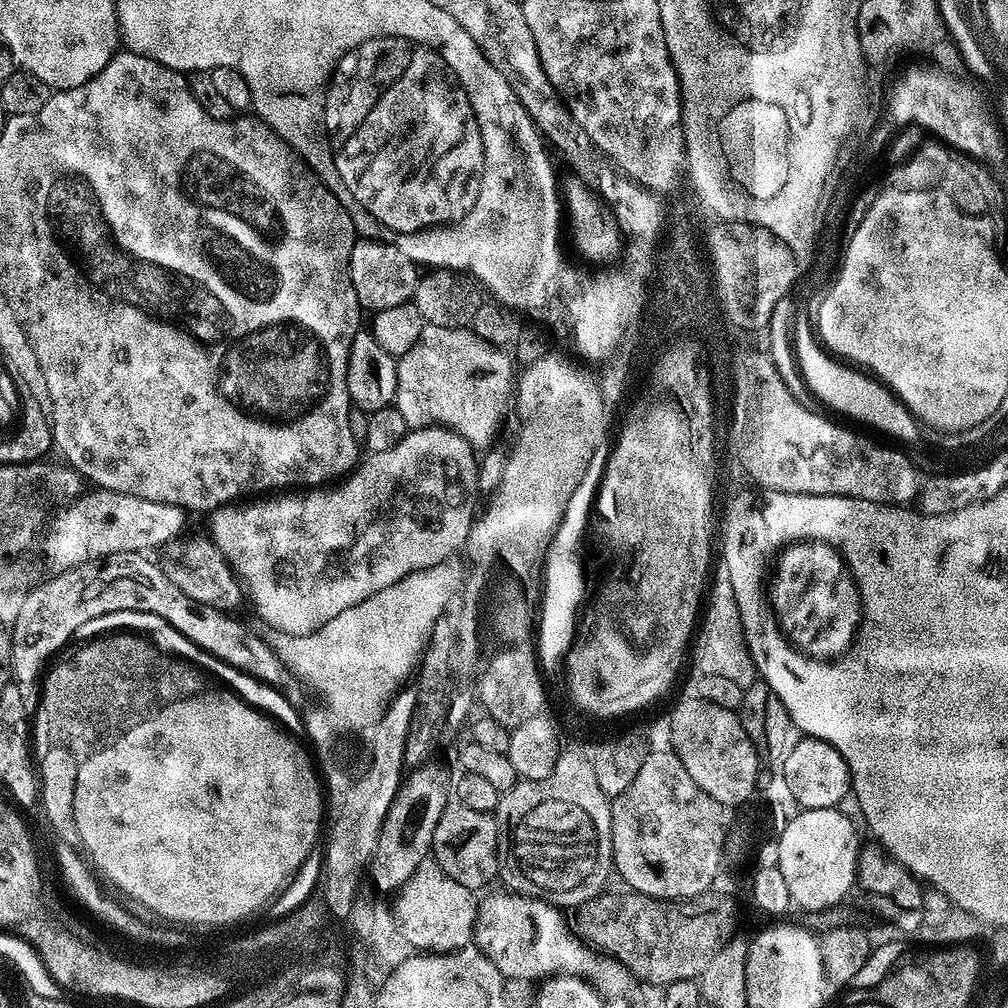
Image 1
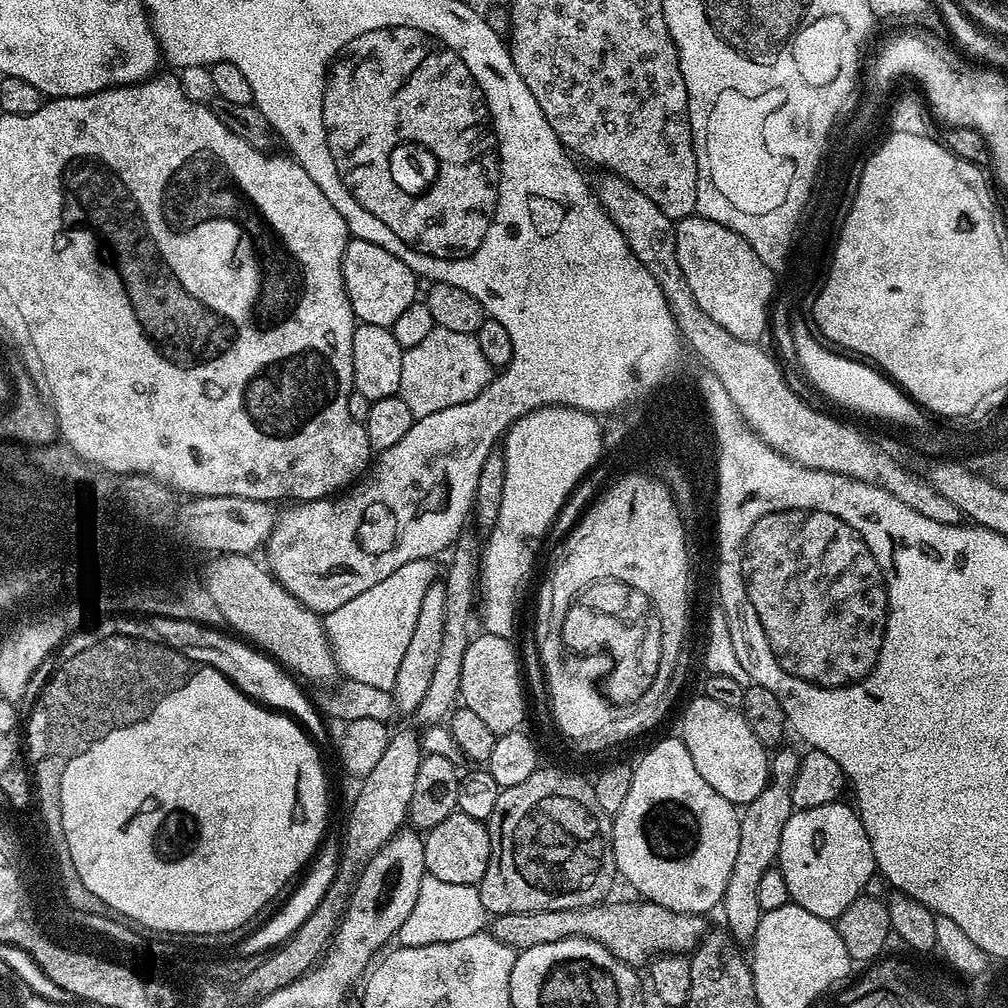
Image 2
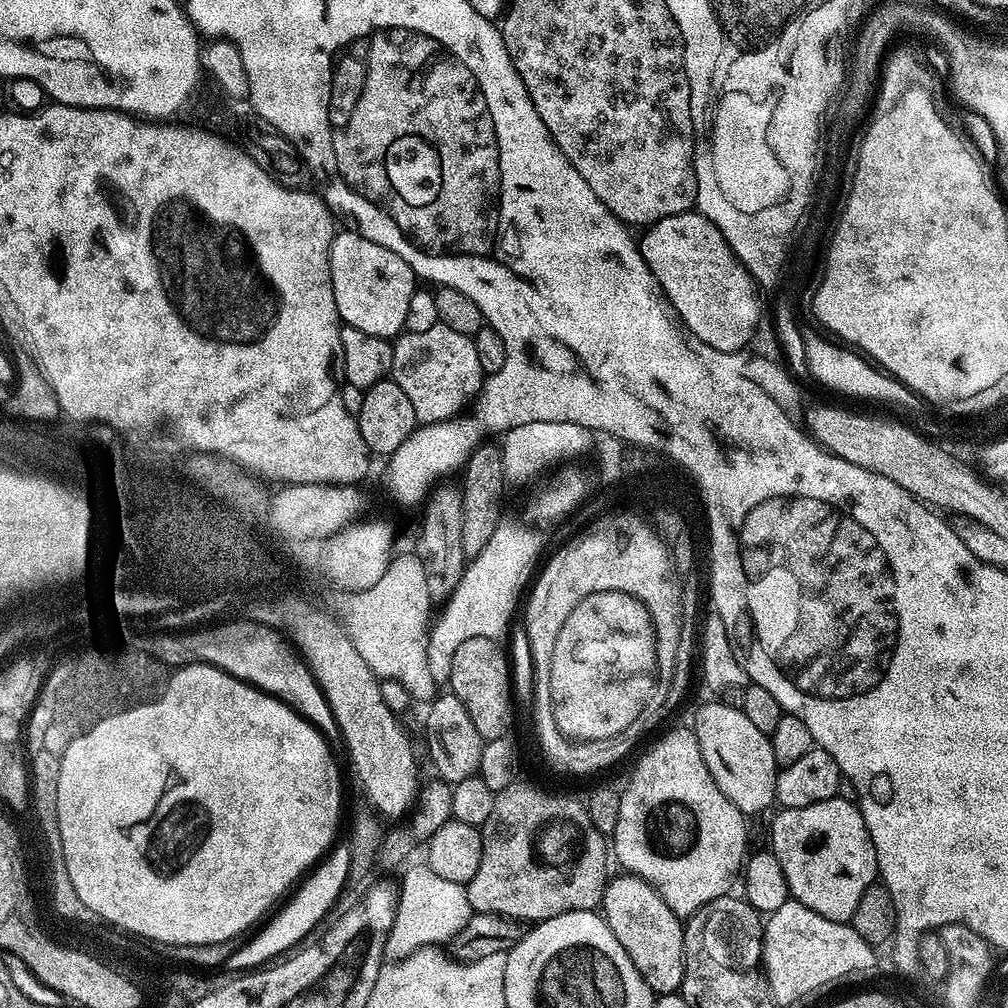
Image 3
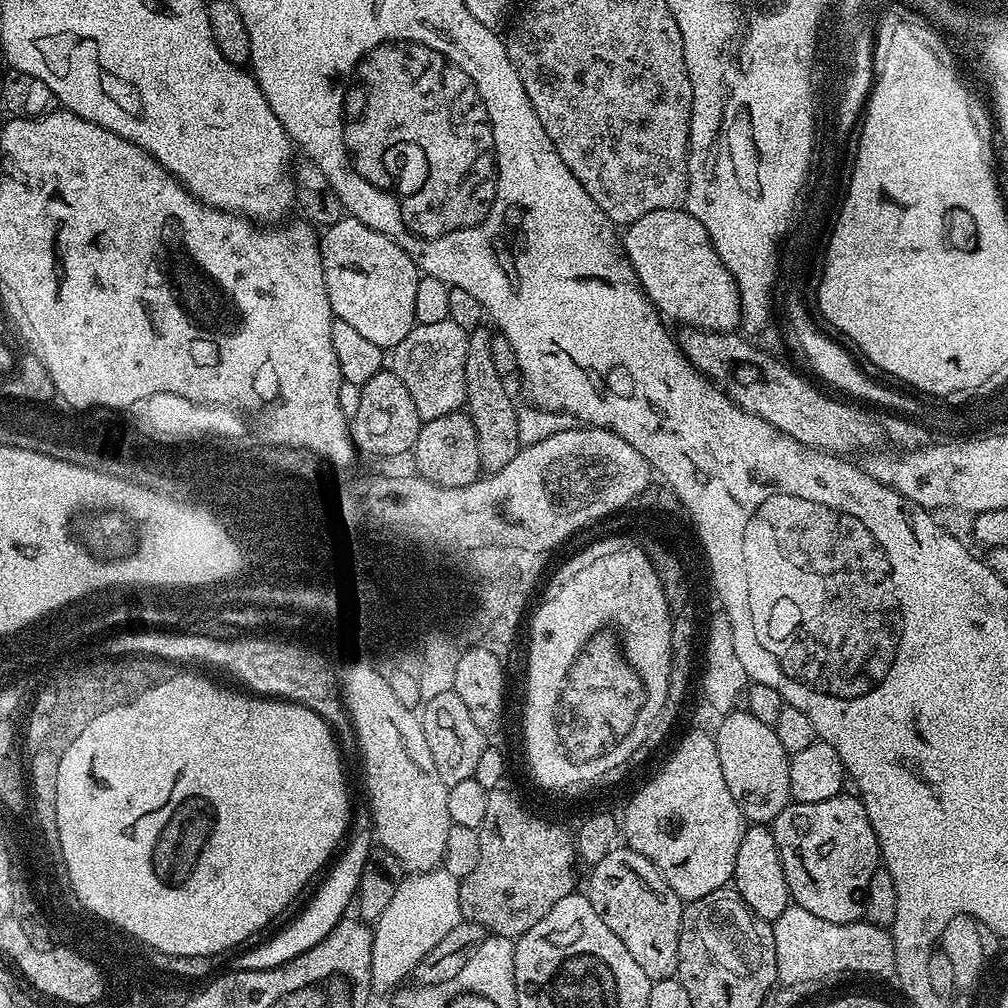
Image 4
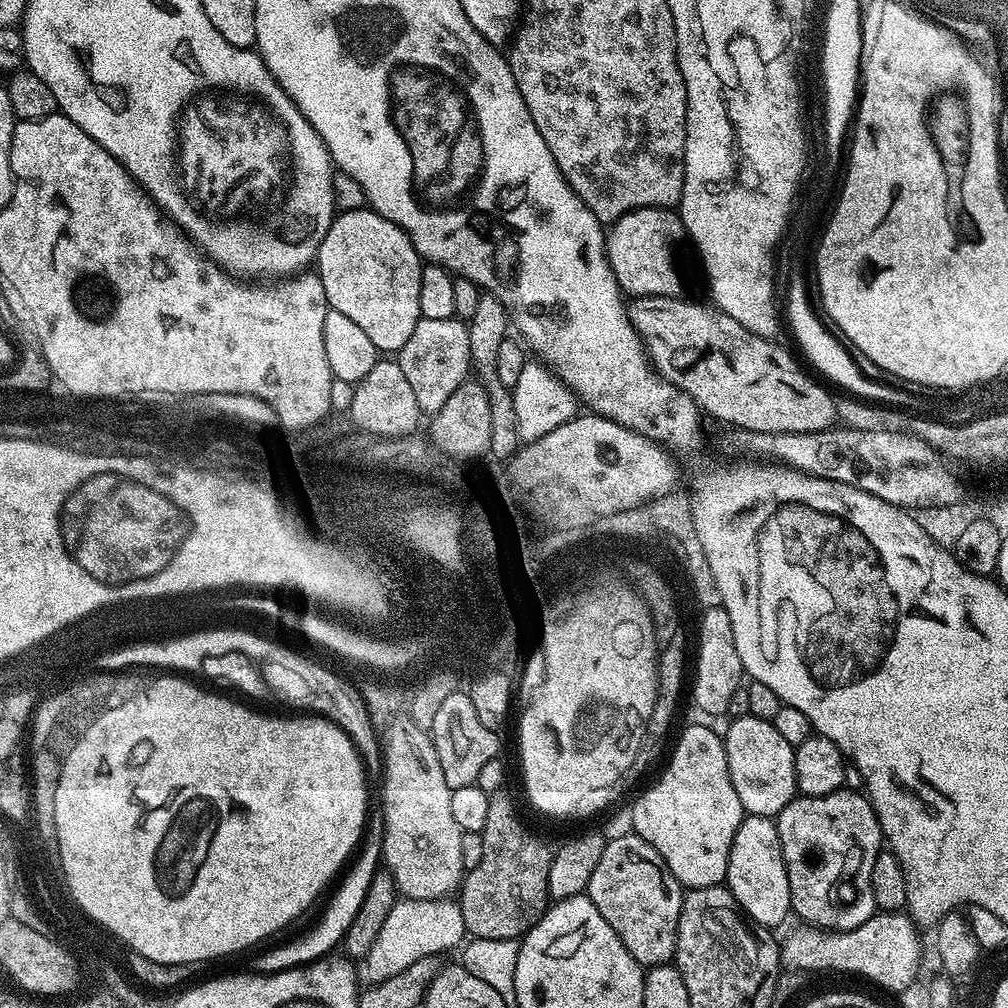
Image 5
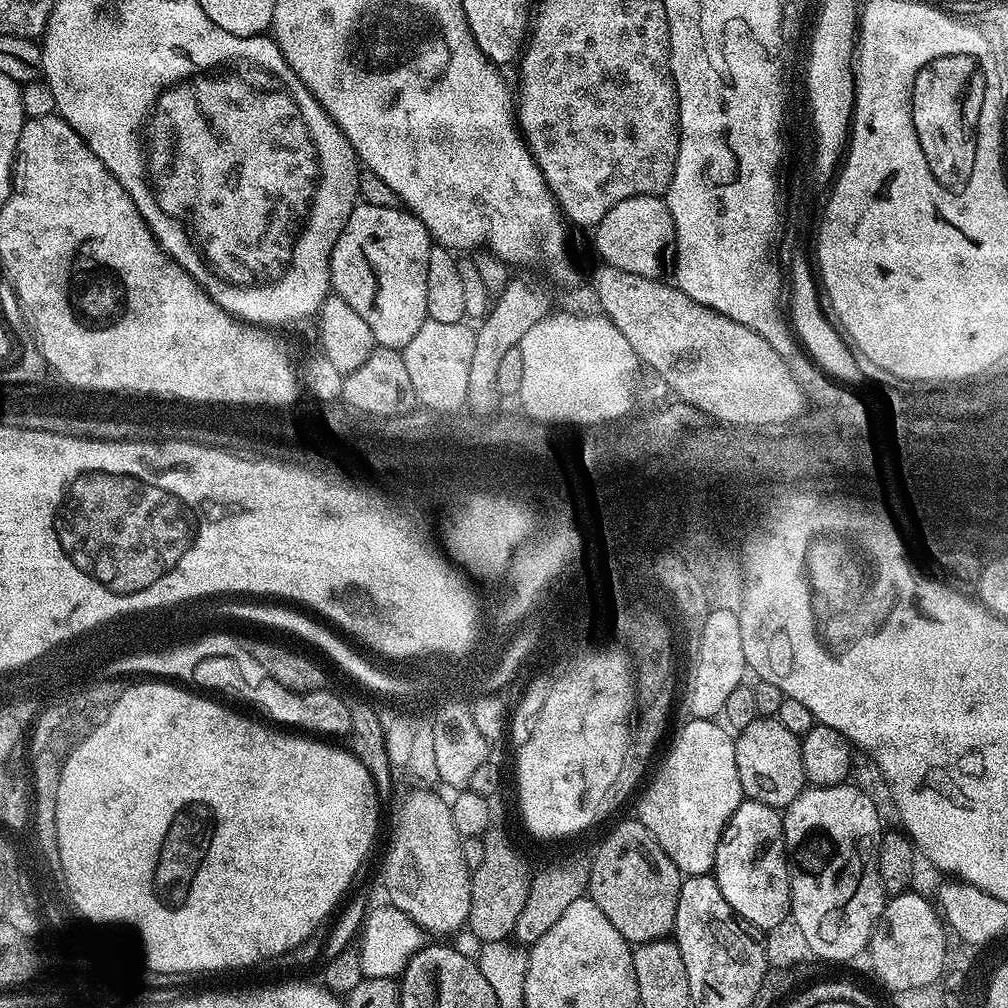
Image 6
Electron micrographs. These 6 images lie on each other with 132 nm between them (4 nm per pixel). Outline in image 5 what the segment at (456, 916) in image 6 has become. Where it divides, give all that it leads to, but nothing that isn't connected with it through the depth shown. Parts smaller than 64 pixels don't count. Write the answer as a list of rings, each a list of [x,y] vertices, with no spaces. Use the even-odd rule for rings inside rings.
[[[411,734],[410,738],[397,738],[388,745],[388,755],[383,758],[382,781],[384,780],[384,803],[382,809],[385,814],[385,836],[382,864],[396,884],[396,891],[406,900],[442,900],[451,897],[459,889],[466,869],[462,862],[462,838],[458,822],[454,822],[454,814],[450,807],[450,794],[452,788],[446,786],[446,777],[442,775],[442,766],[438,766],[438,754],[434,754],[434,746],[431,739],[425,734]]]

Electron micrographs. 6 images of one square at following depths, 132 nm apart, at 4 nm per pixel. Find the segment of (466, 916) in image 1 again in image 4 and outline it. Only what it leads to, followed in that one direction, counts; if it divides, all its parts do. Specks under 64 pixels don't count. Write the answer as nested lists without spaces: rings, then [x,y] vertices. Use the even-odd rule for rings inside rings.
[[[418,872],[408,874],[396,884],[390,906],[382,910],[372,928],[370,950],[370,982],[372,992],[391,993],[411,977],[413,970],[458,926],[460,915],[460,880],[449,872]]]

